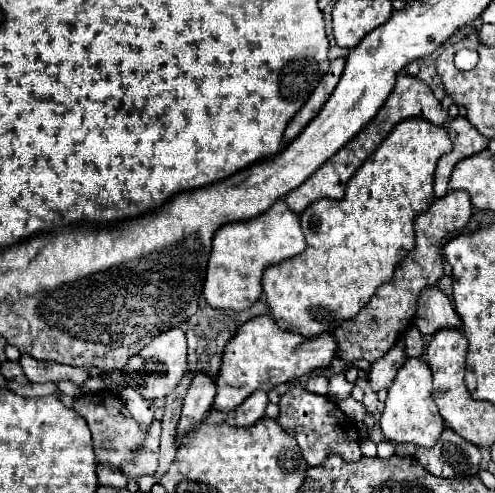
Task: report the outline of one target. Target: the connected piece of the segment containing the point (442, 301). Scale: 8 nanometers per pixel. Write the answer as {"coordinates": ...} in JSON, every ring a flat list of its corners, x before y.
{"coordinates":[[429,287,419,295,419,307,413,323,423,335,433,335,439,329,459,327,461,319,447,295,439,287]]}

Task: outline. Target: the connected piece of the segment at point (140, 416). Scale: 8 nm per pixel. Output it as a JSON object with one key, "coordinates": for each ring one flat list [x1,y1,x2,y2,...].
{"coordinates":[[125,387,121,391,121,399,125,401,125,407,129,409,129,413,133,415,133,419,137,421,137,425,147,431,149,425,153,423,155,403,151,399,145,399,145,397,137,395,137,391,133,391,131,387]]}

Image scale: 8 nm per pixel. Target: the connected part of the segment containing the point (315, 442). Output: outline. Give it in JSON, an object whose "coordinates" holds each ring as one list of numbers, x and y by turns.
{"coordinates":[[293,387,293,391,285,393,279,401,279,417,277,423,287,431,293,433,299,449,309,465,321,465,325,459,325,453,329,449,337,451,345,461,361,459,361,435,359,429,347,419,347,415,339,409,337,403,323,395,313,395,305,391,303,387]]}

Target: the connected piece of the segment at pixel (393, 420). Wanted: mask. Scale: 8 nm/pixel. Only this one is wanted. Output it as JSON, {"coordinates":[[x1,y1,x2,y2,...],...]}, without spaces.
{"coordinates":[[411,357,401,365,393,385,389,387,385,411,381,415,379,425,383,435,395,443,413,443,421,447,433,447,433,443,445,429,445,421,439,415,439,409,431,395,431,367,427,365,425,359]]}

